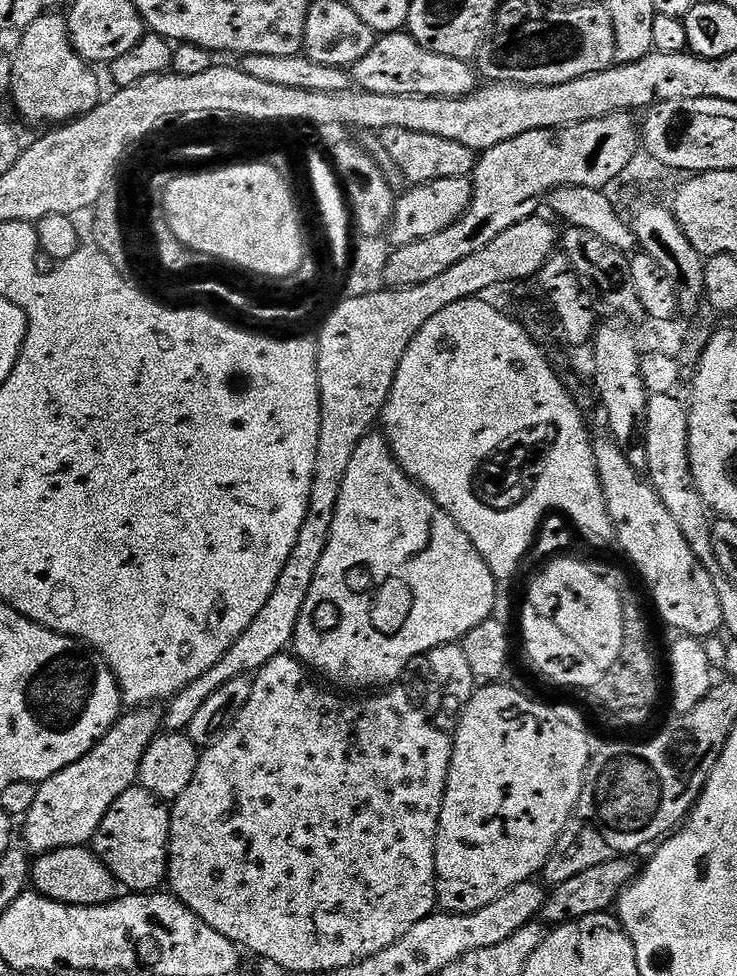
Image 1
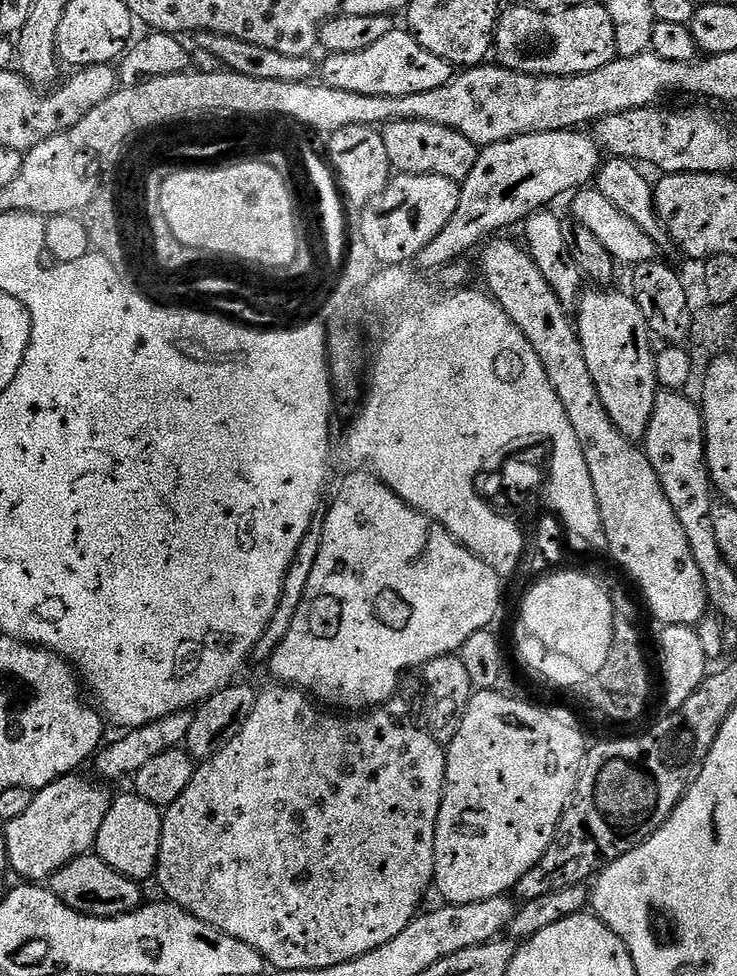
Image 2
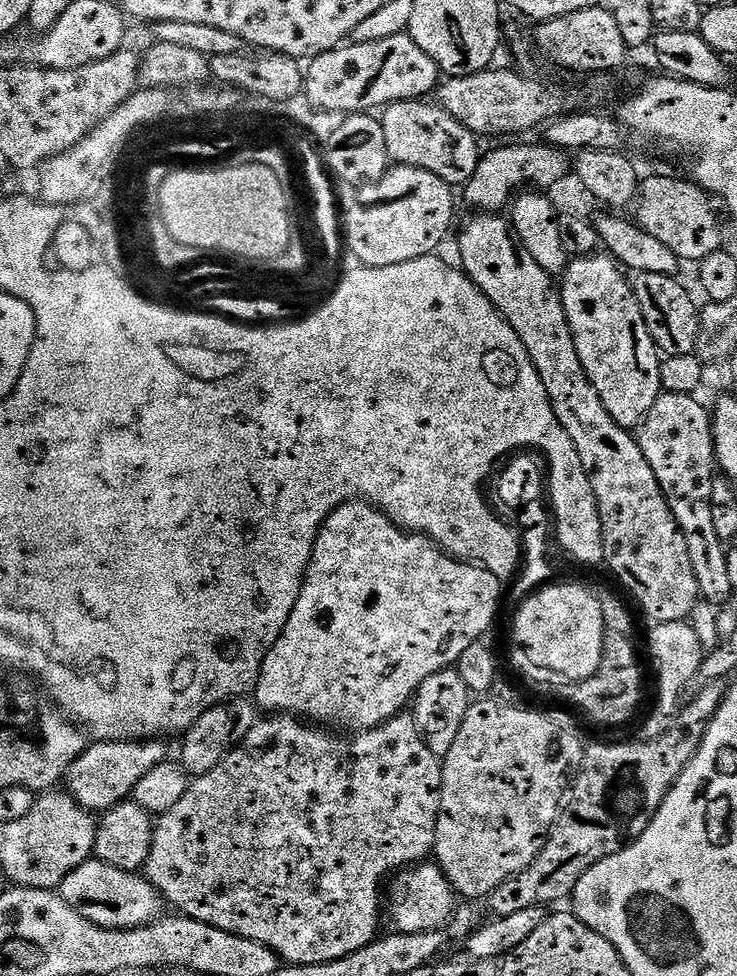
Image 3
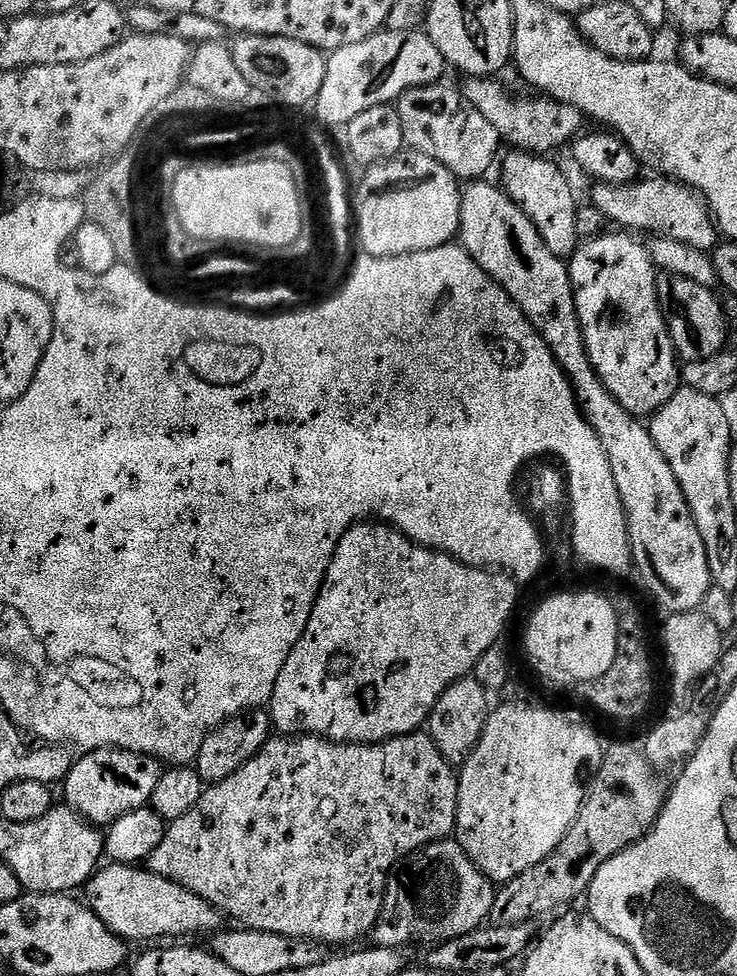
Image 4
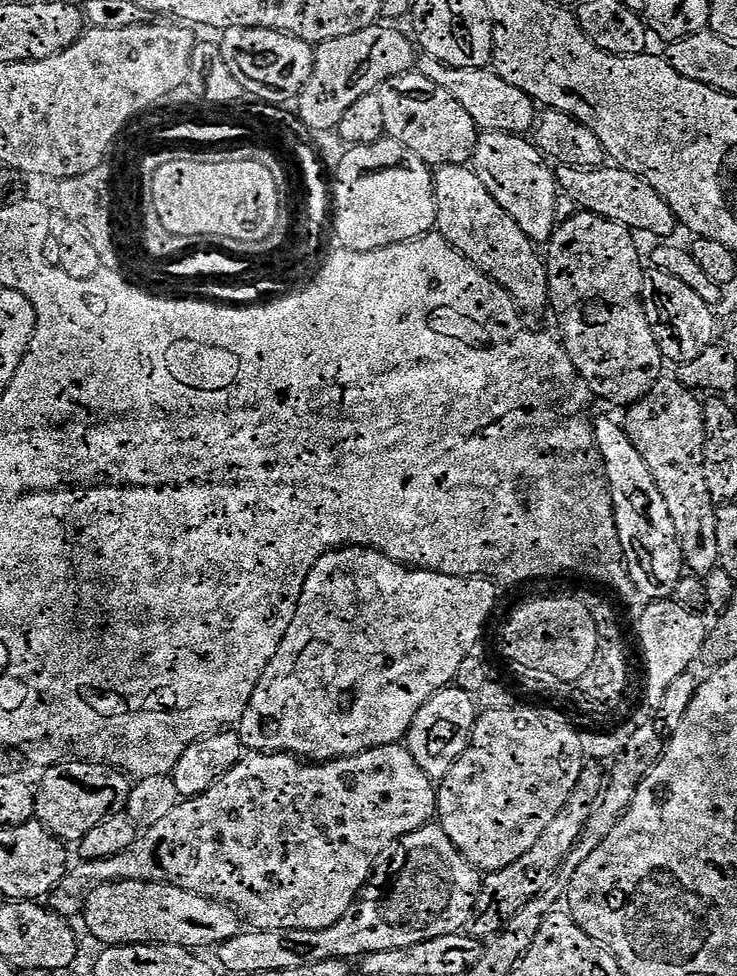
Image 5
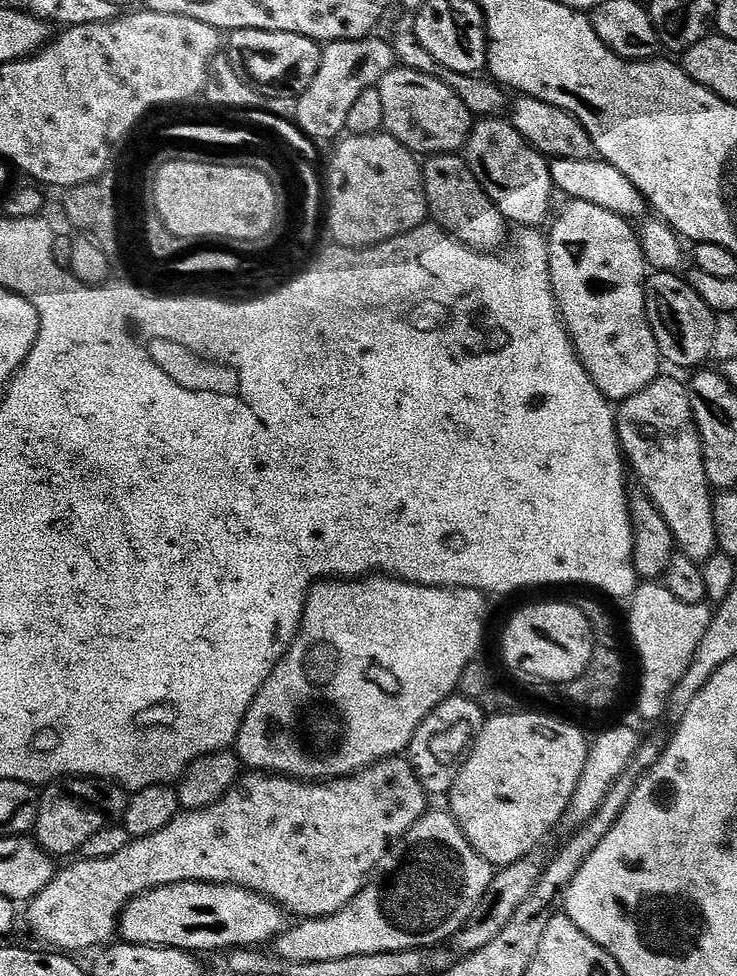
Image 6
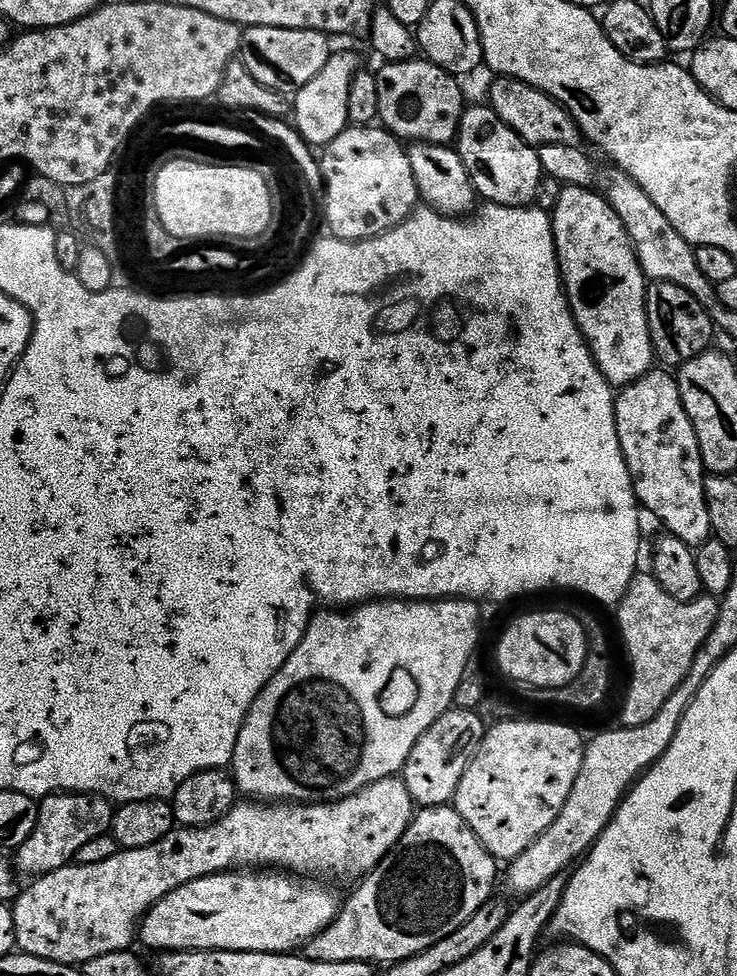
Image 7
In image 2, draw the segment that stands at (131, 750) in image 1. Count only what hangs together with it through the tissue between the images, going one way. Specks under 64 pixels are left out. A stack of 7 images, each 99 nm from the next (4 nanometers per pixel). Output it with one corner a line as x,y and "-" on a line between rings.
69,774
55,780
54,783
39,789
34,795
33,802
22,818
14,818
7,821
3,829
6,834
6,844
10,850
8,863
11,871
24,876
28,882
47,881
56,872
62,870
70,861
78,859
80,856
89,855
96,847
98,830
102,830
102,822
108,813
110,796
107,796
99,783
91,784
86,777
81,774

